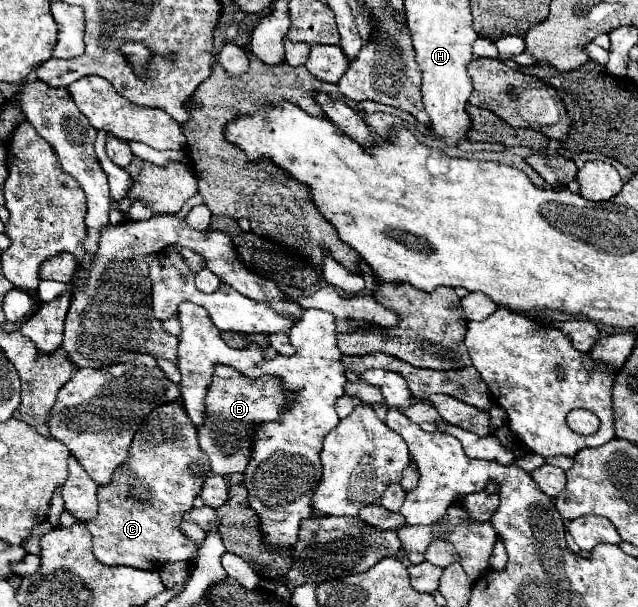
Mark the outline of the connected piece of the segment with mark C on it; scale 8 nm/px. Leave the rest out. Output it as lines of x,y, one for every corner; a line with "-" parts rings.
167,402
155,408
139,426
133,444
131,458
121,464
119,472
111,478
111,484
99,486
99,516
87,522
87,530
93,536
93,554
105,566
131,566
139,570
159,570
169,562
193,562
197,558
197,544
181,532
183,512
193,508
193,498
201,492
205,478
211,474
209,460
203,456
197,442
197,428
187,416
181,402

